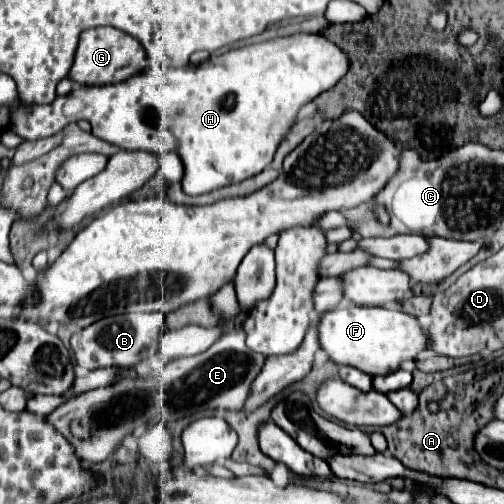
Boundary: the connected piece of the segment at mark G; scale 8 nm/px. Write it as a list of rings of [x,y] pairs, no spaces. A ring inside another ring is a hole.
[[[111,26],[85,30],[79,38],[79,46],[75,52],[73,68],[69,70],[69,78],[73,78],[79,84],[113,84],[145,70],[149,66],[149,58],[143,46],[135,38],[121,38],[121,36],[131,36],[131,34]]]

